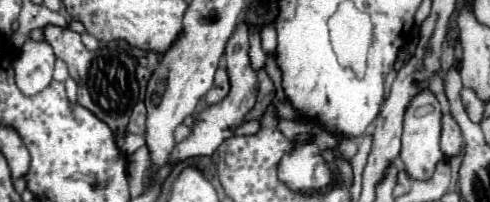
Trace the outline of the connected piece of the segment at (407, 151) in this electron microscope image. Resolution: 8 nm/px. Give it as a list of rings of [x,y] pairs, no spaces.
[[[422,89],[420,93],[416,93],[412,97],[412,101],[410,101],[410,105],[406,107],[406,113],[404,113],[404,133],[402,133],[400,159],[404,163],[406,173],[412,179],[432,177],[436,165],[444,157],[444,153],[440,151],[440,133],[442,133],[442,107],[440,107],[440,101],[436,99],[436,95],[430,89]]]

